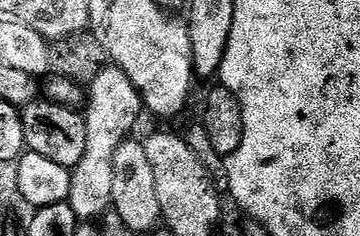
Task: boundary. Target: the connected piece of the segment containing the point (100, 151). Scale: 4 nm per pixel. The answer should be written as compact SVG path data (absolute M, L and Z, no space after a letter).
M113 64L107 65L89 82L88 101L85 106L88 144L84 144L84 160L80 160L80 164L73 167L70 175L68 201L72 212L79 220L96 220L94 218L100 217L112 206L112 176L116 148L131 137L133 130L130 129L137 124L138 117L144 114L144 107L142 97L132 80L128 80L126 73Z

